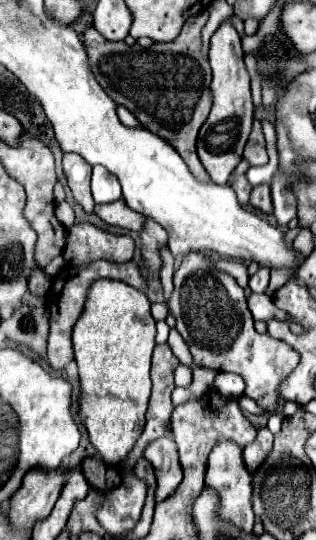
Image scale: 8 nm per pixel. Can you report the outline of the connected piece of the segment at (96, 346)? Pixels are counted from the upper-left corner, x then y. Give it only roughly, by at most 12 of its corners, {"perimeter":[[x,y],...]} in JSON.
{"perimeter":[[96,279],[74,325],[80,413],[119,465],[145,425],[148,297]]}

